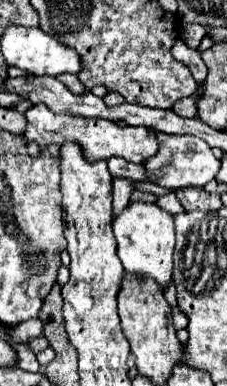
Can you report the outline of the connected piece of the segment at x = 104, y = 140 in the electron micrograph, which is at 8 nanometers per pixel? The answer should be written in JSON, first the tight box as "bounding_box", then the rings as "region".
{"bounding_box":[23,105,157,163],"region":[[[33,105],[25,113],[27,127],[23,137],[27,141],[37,143],[41,149],[49,145],[65,145],[65,143],[77,143],[83,151],[83,157],[89,163],[109,159],[109,157],[123,157],[131,163],[143,163],[151,155],[157,153],[157,139],[155,131],[147,127],[119,127],[117,123],[109,119],[85,119],[85,117],[73,117],[73,115],[57,115],[49,111],[45,105]]]}

